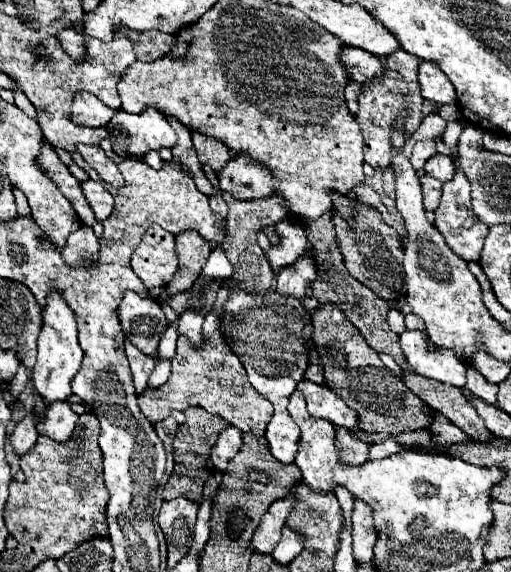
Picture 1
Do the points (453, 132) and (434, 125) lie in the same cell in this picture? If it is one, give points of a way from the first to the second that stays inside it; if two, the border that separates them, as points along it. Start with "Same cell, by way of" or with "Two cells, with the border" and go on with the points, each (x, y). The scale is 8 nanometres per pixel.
Two cells, with the border (446, 123), (446, 130), (443, 136), (445, 142), (450, 147), (458, 145)

